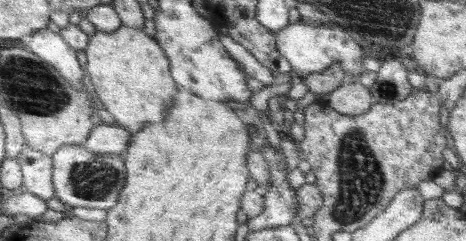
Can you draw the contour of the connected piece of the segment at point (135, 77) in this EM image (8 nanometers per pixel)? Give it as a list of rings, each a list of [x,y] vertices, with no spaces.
[[[124,25],[117,32],[105,33],[98,31],[90,41],[86,49],[88,65],[86,71],[89,73],[90,83],[93,89],[99,91],[104,107],[116,118],[117,123],[125,125],[131,133],[136,134],[143,131],[145,125],[165,121],[173,107],[175,107],[175,95],[179,93],[179,83],[172,74],[172,61],[160,41],[147,35],[142,29]]]

